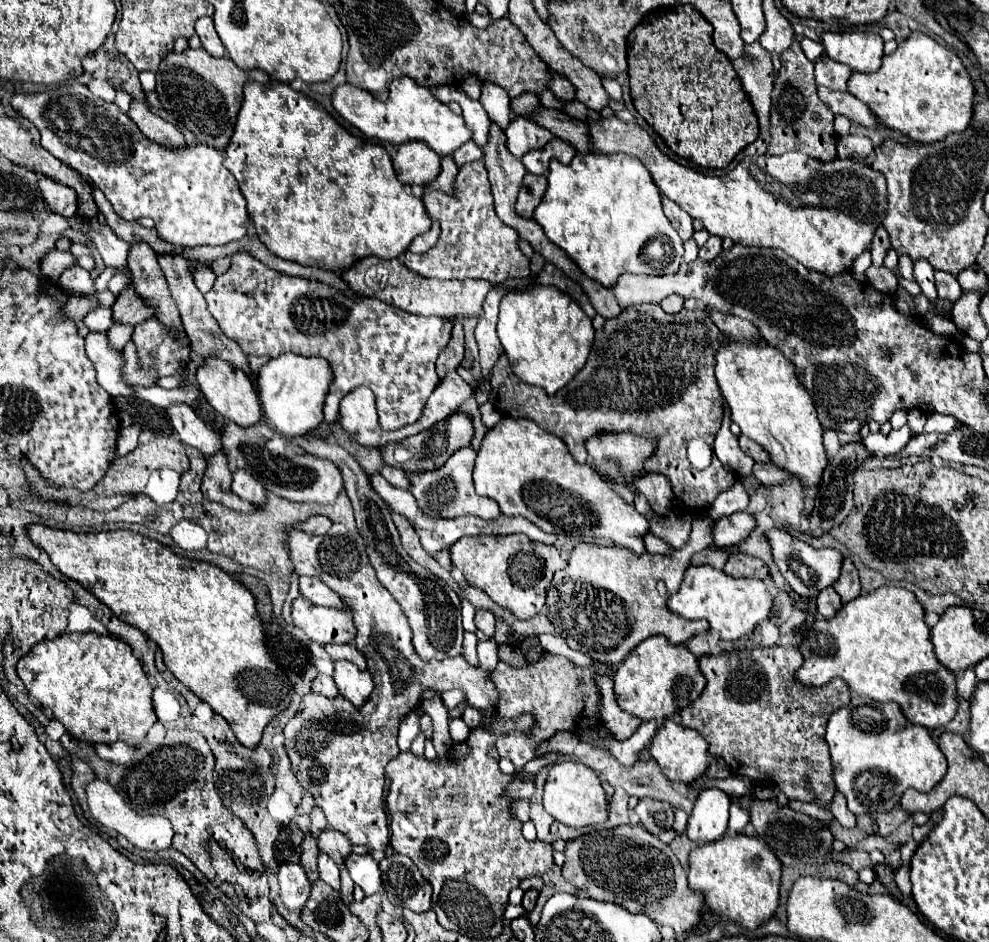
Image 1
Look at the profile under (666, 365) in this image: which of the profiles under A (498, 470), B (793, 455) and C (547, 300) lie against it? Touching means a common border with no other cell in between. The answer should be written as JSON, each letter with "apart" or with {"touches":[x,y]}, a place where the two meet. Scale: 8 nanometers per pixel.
{"A":{"touches":[551,433]},"B":{"touches":[714,369]},"C":{"touches":[542,387]}}

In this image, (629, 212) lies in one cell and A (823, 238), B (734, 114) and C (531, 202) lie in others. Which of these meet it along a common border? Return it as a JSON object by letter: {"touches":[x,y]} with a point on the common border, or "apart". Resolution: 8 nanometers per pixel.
{"A":{"touches":[639,161]},"B":"apart","C":{"touches":[541,196]}}

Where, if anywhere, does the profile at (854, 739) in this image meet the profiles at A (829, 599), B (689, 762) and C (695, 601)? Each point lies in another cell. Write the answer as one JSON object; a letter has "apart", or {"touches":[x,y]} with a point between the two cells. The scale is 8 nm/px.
{"A":"apart","B":"apart","C":"apart"}

